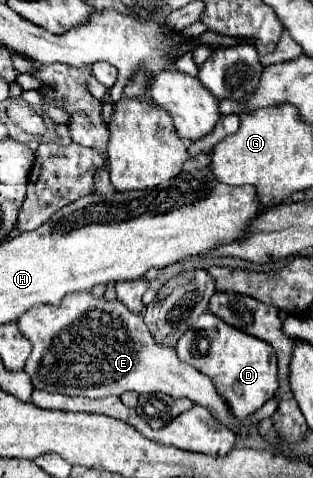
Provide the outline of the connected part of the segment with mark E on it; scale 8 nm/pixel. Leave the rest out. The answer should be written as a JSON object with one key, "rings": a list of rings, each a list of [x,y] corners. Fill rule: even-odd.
{"rings":[[[71,292],[71,296],[65,296],[59,306],[41,304],[39,308],[31,308],[31,312],[25,312],[19,318],[17,326],[33,346],[25,364],[25,372],[29,374],[33,386],[39,390],[61,392],[67,396],[87,396],[87,398],[103,398],[111,394],[121,396],[123,392],[137,392],[137,394],[163,392],[173,398],[189,398],[191,402],[209,408],[211,414],[221,424],[223,422],[229,424],[229,428],[233,428],[237,434],[245,424],[231,416],[227,402],[223,400],[223,396],[219,396],[219,390],[215,388],[215,384],[211,384],[209,376],[203,376],[197,368],[191,368],[191,364],[183,364],[177,358],[175,348],[157,344],[147,324],[143,322],[143,314],[127,310],[119,300],[105,300],[103,296],[99,298],[93,292]]]}

